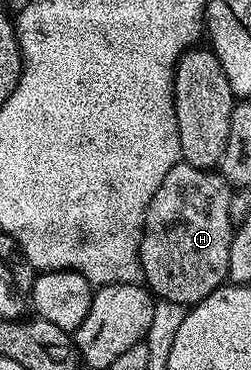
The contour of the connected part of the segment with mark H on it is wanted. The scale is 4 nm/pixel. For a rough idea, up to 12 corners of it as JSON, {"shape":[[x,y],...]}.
{"shape":[[184,160],[151,196],[143,282],[192,308],[226,285],[231,183]]}

